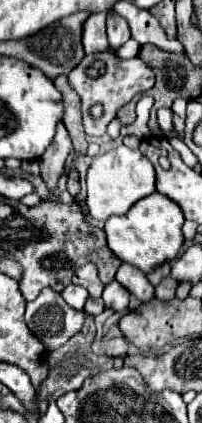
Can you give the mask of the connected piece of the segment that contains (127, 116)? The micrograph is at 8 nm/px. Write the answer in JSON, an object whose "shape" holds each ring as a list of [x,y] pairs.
{"shape":[[[135,96],[127,106],[123,106],[123,108],[119,110],[117,118],[123,122],[123,126],[127,126],[127,124],[133,124],[133,122],[135,122],[135,104],[137,104],[137,100],[139,100],[139,96]]]}

